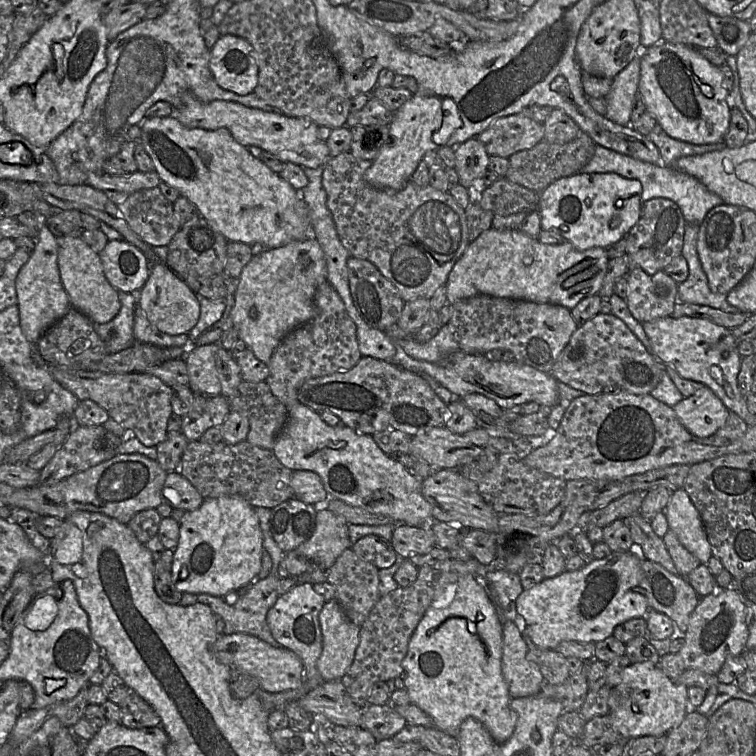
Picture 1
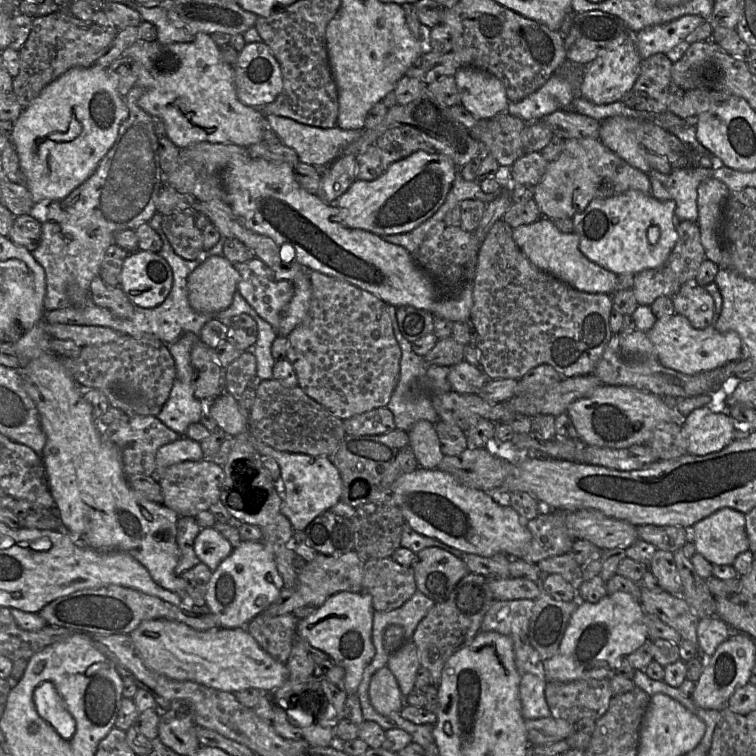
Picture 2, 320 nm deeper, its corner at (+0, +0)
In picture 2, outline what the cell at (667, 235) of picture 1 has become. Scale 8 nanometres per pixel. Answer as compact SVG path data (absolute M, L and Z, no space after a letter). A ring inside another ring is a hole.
M676 217L677 242L667 260L659 267L643 270L634 275L633 291L638 305L650 306L658 297L672 297L679 288L690 282L696 282L701 263L706 259L705 250L700 239L697 222L678 221Z

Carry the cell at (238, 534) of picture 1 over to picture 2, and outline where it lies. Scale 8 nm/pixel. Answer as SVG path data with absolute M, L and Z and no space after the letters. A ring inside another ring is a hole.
M242 541L234 548L230 556L224 559L213 571L206 594L206 605L215 615L221 628L232 629L246 627L275 602L284 588L283 578L278 571L274 556L264 541Z

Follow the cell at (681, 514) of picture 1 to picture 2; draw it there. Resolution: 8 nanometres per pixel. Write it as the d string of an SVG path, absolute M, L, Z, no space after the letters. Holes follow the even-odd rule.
M720 509L688 529L691 529L697 552L712 564L732 565L741 552L749 550L745 514L738 510Z

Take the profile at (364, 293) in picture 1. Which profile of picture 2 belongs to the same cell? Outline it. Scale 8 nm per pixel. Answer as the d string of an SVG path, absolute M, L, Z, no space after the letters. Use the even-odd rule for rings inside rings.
M413 306L397 307L396 322L402 335L411 343L434 333L434 316Z

